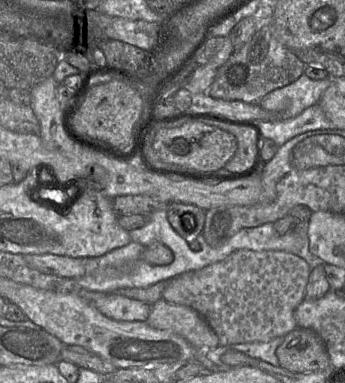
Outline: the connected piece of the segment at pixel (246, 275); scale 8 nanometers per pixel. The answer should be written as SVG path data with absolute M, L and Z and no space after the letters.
M239 249L220 262L171 278L163 292L163 299L196 310L216 332L220 345L268 342L279 336L285 337L298 327L295 310L305 299L311 269L305 259L291 252Z

